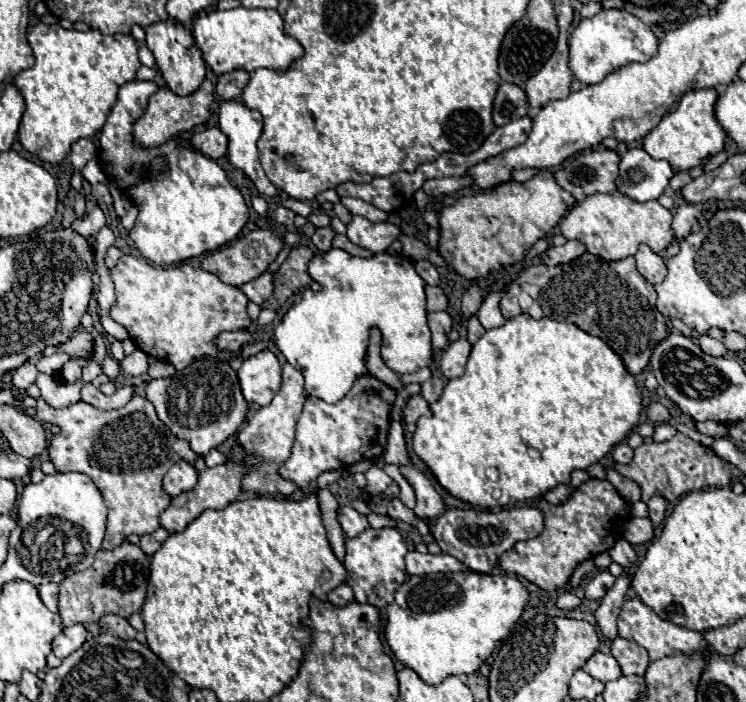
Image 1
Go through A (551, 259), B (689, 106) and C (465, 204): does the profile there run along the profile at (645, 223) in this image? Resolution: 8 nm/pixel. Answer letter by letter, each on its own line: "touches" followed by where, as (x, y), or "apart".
A: touches (580, 240)
B: apart
C: touches (565, 214)

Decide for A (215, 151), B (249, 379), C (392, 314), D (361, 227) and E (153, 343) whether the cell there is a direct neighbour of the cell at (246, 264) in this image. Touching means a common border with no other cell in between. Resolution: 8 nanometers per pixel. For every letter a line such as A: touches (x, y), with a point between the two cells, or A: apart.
A: apart
B: apart
C: apart
D: apart
E: touches (217, 277)

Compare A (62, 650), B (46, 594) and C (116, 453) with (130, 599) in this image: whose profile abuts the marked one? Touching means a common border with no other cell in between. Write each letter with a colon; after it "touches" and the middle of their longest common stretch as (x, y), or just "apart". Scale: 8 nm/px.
A: touches (77, 623)
B: touches (58, 598)
C: touches (114, 547)

